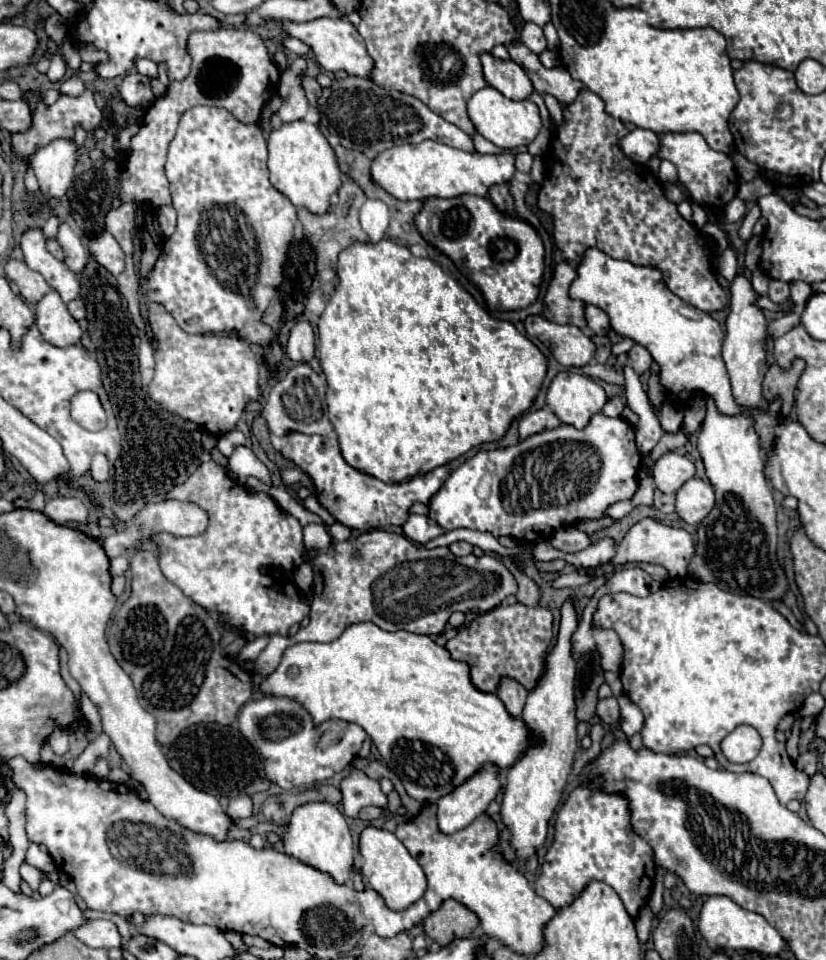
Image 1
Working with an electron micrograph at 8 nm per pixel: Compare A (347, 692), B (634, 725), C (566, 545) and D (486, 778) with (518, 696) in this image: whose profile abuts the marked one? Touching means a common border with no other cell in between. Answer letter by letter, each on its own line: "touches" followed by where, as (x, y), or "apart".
A: touches (505, 708)
B: apart
C: apart
D: apart

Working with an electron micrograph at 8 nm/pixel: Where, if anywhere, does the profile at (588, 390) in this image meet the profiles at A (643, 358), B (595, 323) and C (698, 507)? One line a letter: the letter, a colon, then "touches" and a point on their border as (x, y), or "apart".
A: apart
B: apart
C: apart

